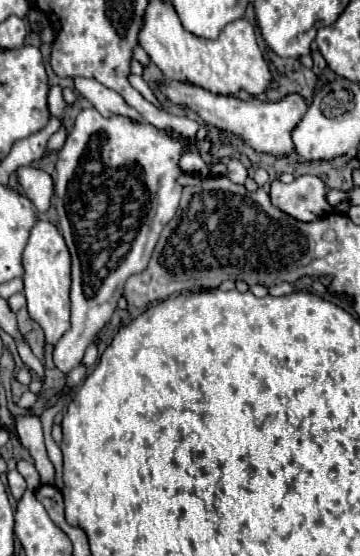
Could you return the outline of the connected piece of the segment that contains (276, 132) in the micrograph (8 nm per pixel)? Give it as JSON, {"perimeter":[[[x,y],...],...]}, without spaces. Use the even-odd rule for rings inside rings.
{"perimeter":[[[163,81],[163,83],[157,83],[157,87],[161,95],[165,95],[173,105],[179,105],[183,109],[197,113],[205,123],[209,123],[211,127],[217,127],[219,131],[233,133],[257,153],[265,153],[271,157],[293,157],[295,155],[291,131],[297,127],[297,123],[307,111],[307,101],[297,93],[285,95],[279,101],[263,101],[257,97],[243,101],[235,95],[211,93],[189,81]]]}

